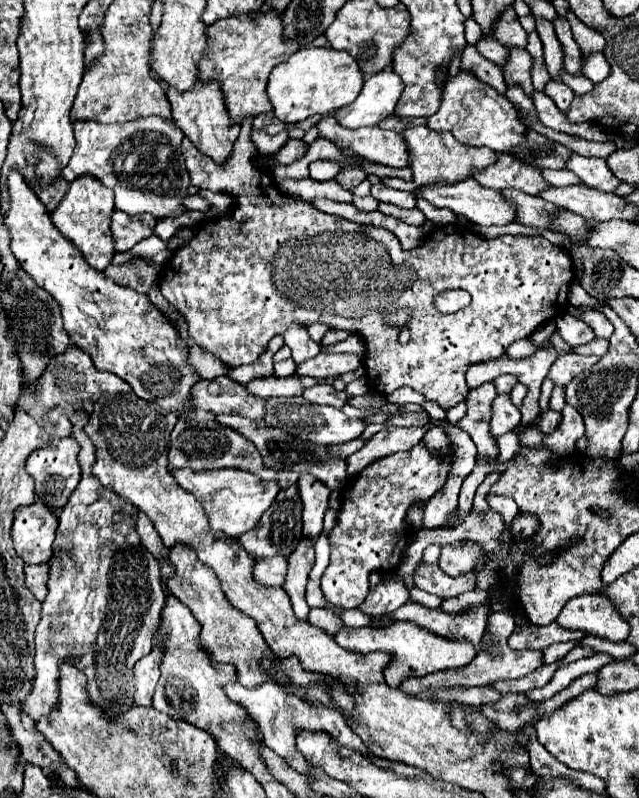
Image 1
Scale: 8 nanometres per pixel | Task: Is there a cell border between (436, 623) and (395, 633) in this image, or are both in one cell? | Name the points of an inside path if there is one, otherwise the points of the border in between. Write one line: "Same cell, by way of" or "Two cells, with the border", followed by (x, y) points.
Two cells, with the border (395, 620), (414, 623), (433, 635), (446, 638), (446, 640), (469, 642), (473, 644), (477, 653)

